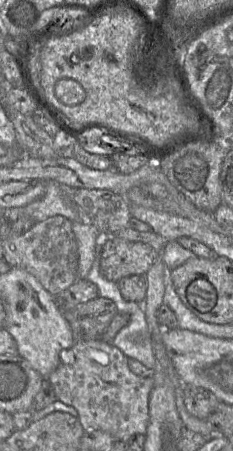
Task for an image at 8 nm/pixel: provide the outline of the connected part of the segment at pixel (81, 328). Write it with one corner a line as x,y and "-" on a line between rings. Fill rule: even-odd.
97,297
78,304
65,312
75,341
102,339
113,317
118,313
116,305
108,298

